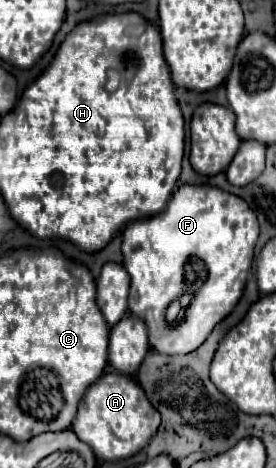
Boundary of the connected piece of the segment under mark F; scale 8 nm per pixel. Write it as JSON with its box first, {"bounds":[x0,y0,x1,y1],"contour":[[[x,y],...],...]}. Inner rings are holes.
{"bounds":[121,184,259,355],"contour":[[[183,184],[173,194],[165,212],[127,224],[121,250],[123,266],[131,276],[129,310],[145,322],[153,350],[165,355],[189,354],[205,342],[215,324],[219,324],[239,302],[257,238],[259,224],[245,200],[215,186]],[[189,260],[203,262],[207,280],[193,294],[181,324],[169,327],[165,312],[177,296],[185,294],[183,274]]]}

